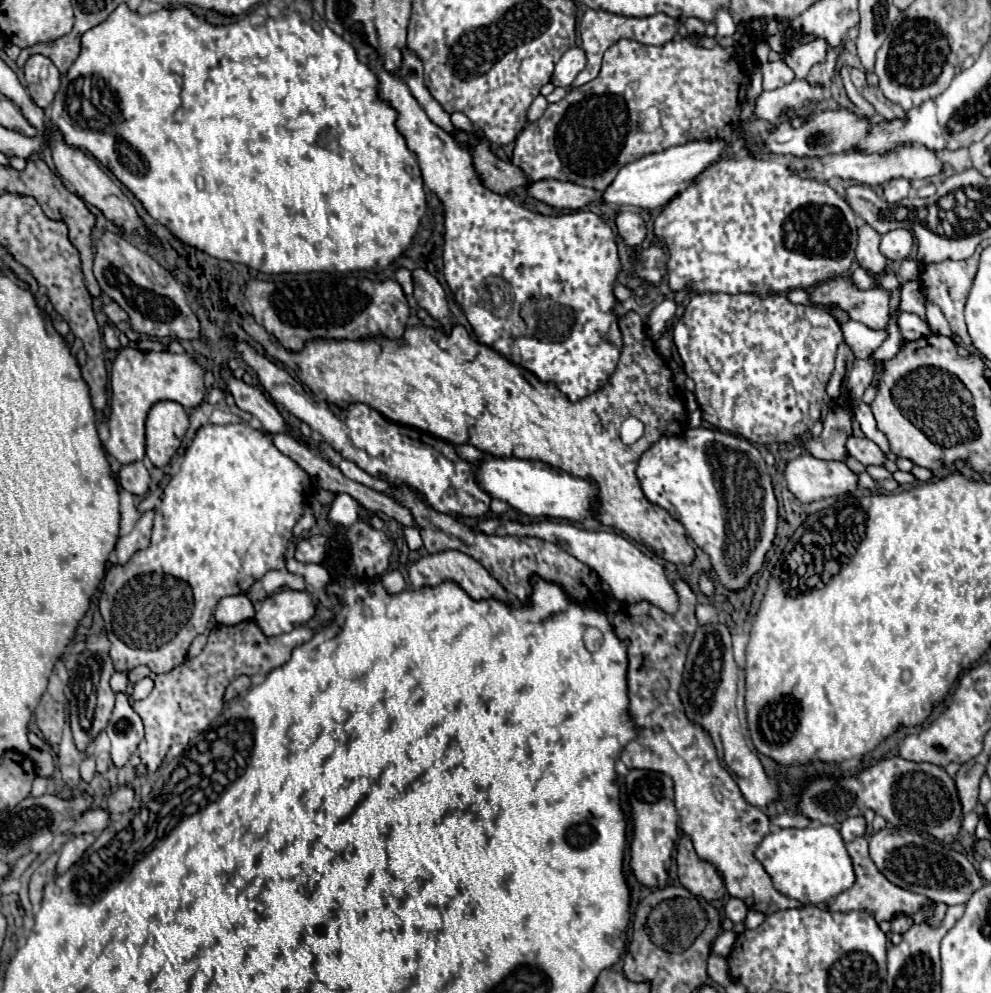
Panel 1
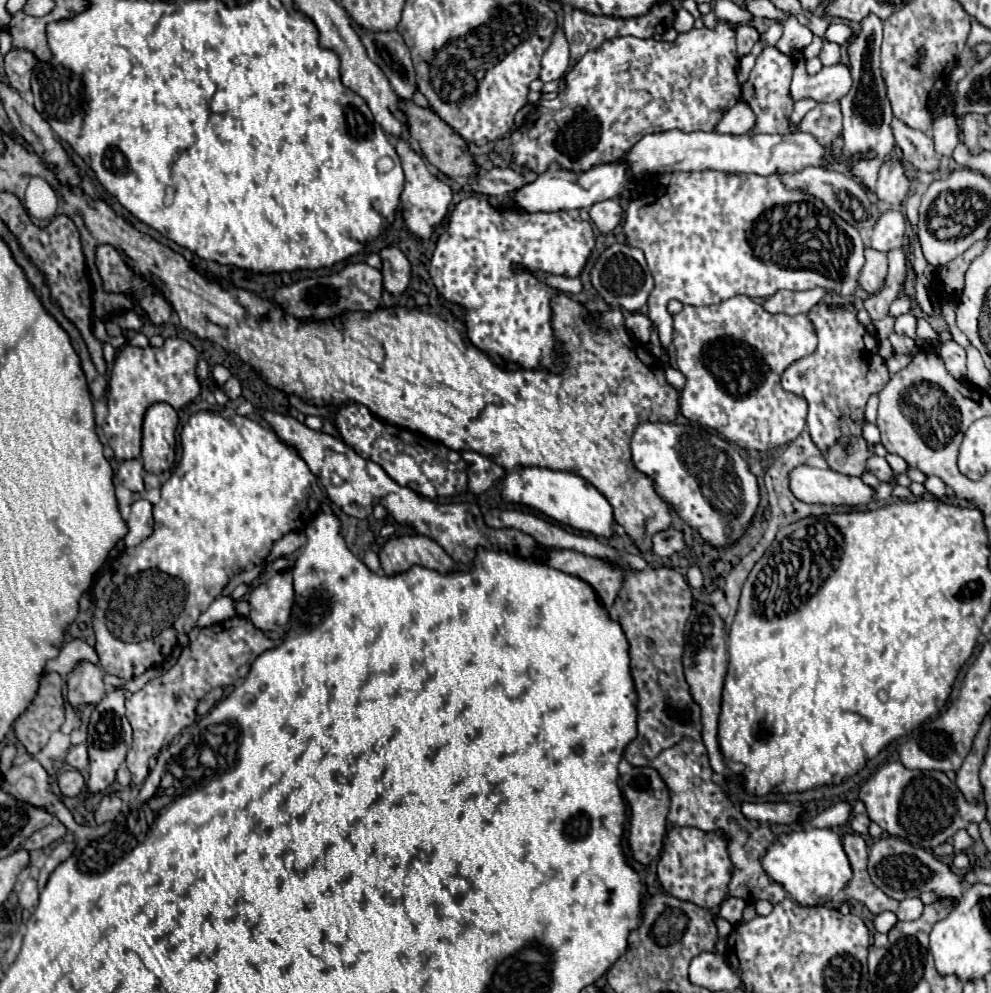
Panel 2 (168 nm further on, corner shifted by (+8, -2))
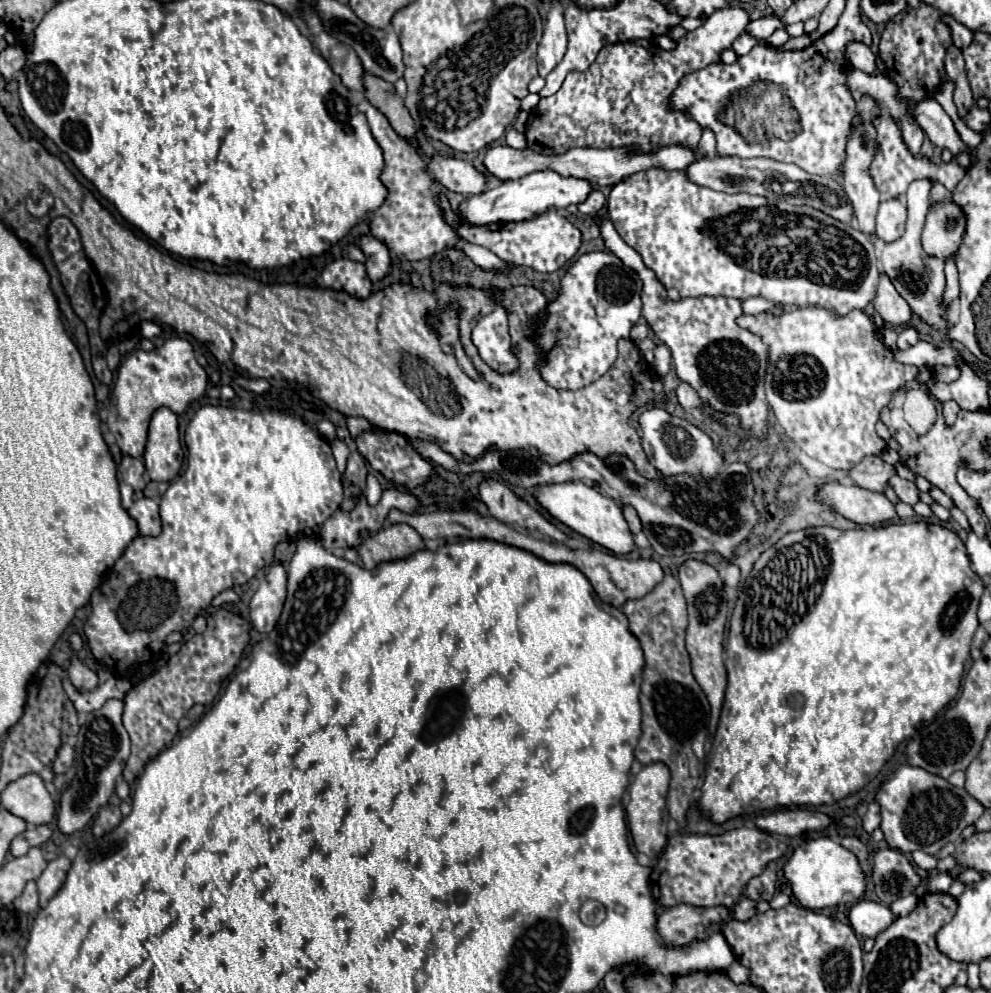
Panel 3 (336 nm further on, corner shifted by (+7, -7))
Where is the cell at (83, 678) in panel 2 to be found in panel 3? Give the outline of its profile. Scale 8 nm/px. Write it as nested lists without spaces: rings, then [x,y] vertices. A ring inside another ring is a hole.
[[[71,658],[71,666],[69,666],[67,674],[69,674],[69,678],[77,690],[95,690],[99,686],[97,674],[93,670],[89,670],[77,658]]]

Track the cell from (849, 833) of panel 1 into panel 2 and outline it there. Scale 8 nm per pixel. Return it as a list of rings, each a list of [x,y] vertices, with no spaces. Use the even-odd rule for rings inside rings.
[[[864,813],[864,815],[852,815],[852,819],[850,819],[850,827],[856,831],[856,833],[860,833],[860,835],[866,835],[868,833],[868,825],[870,825],[872,821],[868,819],[868,815]]]

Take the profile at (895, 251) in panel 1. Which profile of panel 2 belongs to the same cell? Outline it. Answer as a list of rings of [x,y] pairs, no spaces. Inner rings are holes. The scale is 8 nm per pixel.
[[[888,209],[874,225],[872,247],[876,251],[890,251],[906,243],[906,215],[898,209]]]

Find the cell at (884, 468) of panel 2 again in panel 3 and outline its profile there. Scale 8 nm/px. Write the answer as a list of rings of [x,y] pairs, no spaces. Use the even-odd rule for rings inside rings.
[[[893,474],[893,476],[889,478],[889,486],[895,490],[895,494],[899,496],[899,500],[903,500],[905,504],[911,504],[911,506],[913,506],[913,504],[919,500],[919,496],[917,496],[919,490],[917,490],[917,486],[915,486],[913,482],[897,476],[897,474]]]

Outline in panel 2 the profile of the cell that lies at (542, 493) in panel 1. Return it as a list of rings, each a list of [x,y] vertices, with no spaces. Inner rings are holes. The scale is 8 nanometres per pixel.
[[[524,467],[504,477],[502,497],[504,501],[532,507],[544,513],[546,517],[562,525],[570,525],[578,531],[586,531],[586,533],[592,533],[596,537],[606,537],[606,539],[614,535],[616,523],[612,515],[612,505],[594,485],[590,485],[586,479],[574,473],[552,471],[552,469],[542,469],[542,467]]]

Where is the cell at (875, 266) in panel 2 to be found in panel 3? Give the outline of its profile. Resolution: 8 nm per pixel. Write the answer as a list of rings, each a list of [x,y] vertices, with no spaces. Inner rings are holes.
[[[887,274],[879,276],[879,286],[877,286],[873,306],[883,316],[883,320],[893,326],[905,326],[911,320],[909,304],[899,296],[899,292],[895,290]]]

